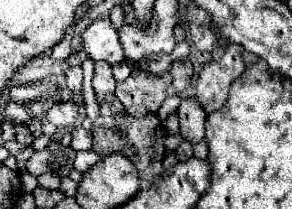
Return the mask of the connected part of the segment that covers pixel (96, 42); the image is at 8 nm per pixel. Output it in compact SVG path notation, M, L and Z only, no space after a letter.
M108 19L90 23L80 37L80 45L92 61L106 61L110 65L124 61L118 33Z

